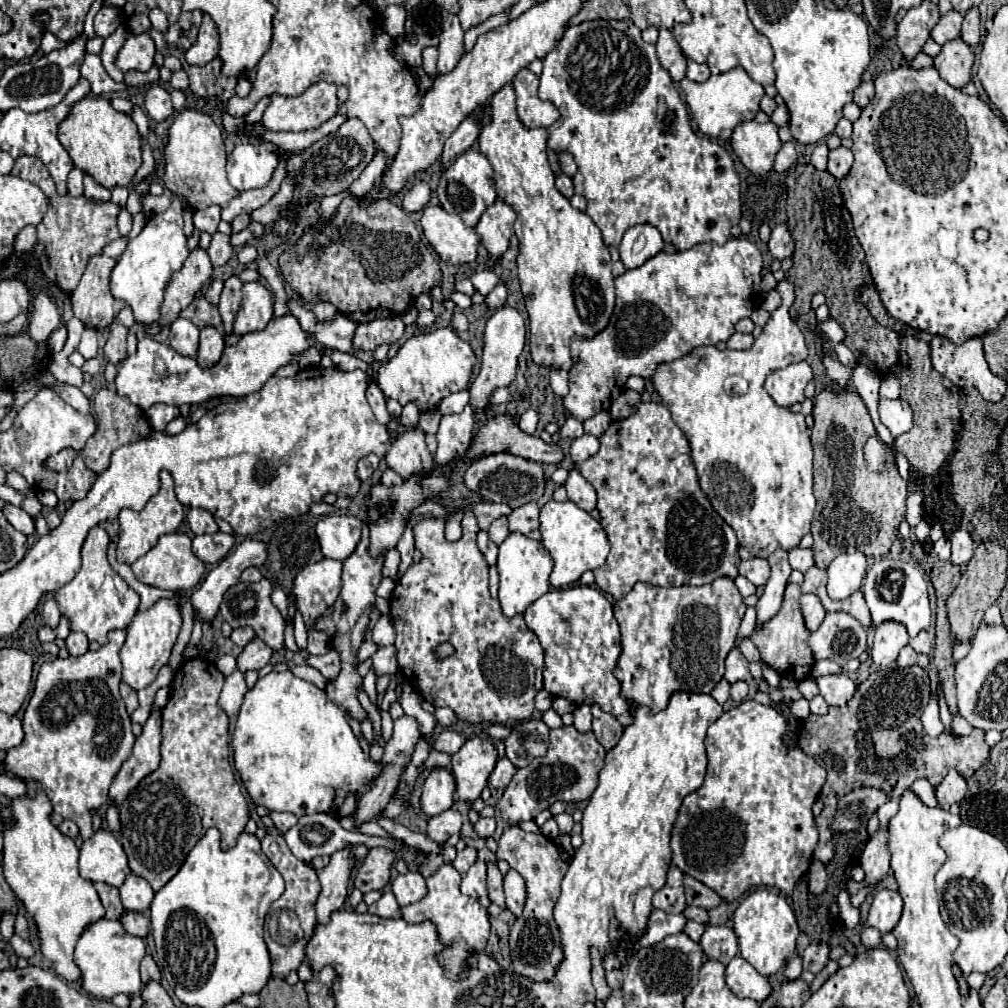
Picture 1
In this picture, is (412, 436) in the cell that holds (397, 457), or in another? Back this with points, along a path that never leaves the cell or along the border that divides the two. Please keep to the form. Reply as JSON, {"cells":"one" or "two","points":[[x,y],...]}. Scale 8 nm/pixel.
{"cells":"one","points":[[403,447]]}

